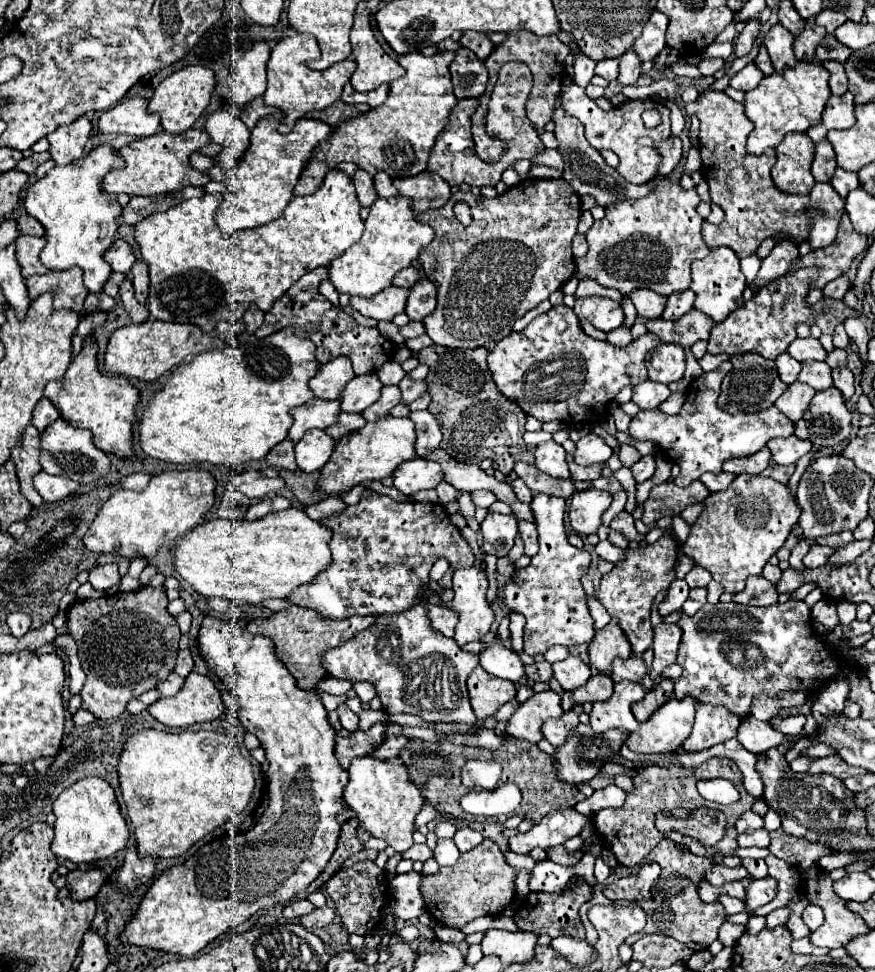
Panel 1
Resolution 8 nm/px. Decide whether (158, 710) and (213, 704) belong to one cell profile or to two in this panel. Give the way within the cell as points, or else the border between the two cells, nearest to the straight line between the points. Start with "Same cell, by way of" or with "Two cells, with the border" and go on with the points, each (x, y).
Same cell, by way of (208, 709)

